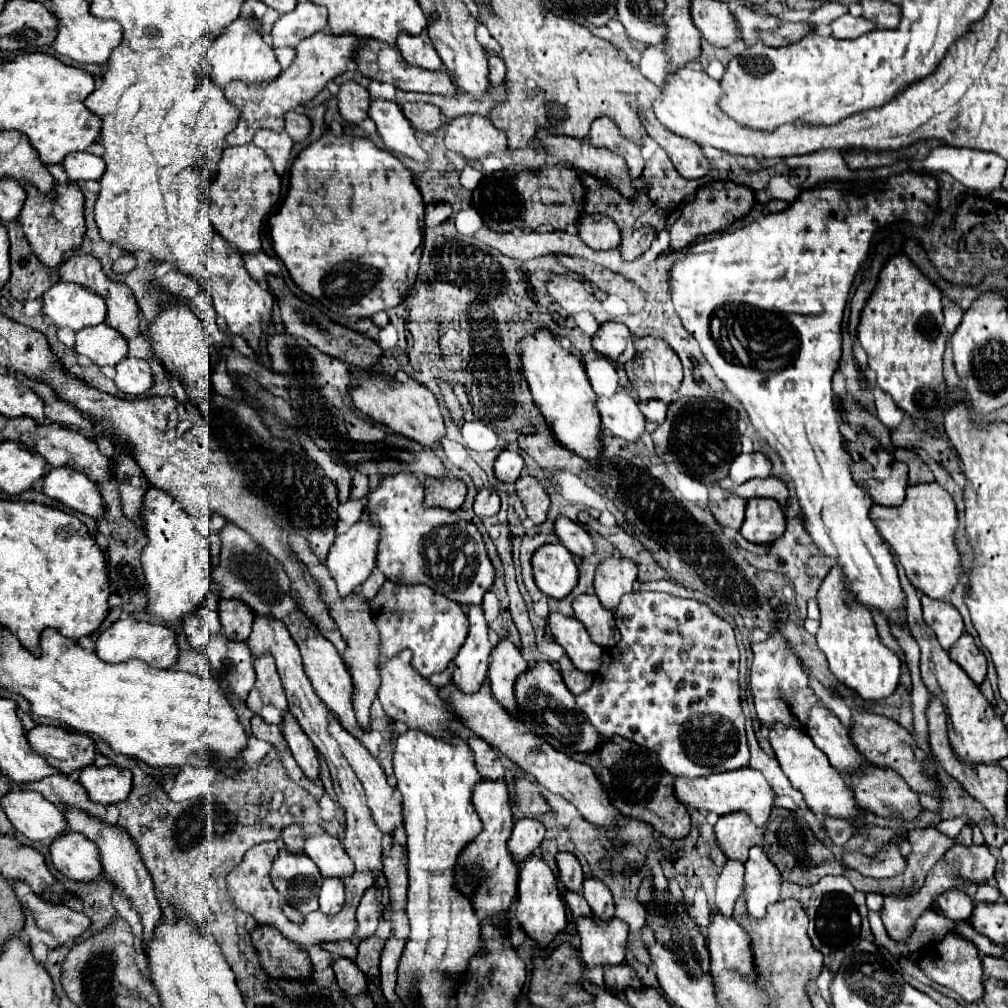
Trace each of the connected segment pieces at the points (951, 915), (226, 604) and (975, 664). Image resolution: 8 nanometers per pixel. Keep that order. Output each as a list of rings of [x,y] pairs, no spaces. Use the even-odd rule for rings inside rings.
[[[946,891],[946,895],[938,897],[938,905],[942,913],[952,921],[968,919],[970,911],[974,909],[974,903],[970,903],[970,895],[962,895],[962,891]]]
[[[220,599],[220,623],[228,639],[246,641],[254,623],[254,613],[238,599]]]
[[[964,633],[954,645],[952,649],[948,649],[948,655],[952,661],[956,661],[966,673],[968,677],[980,685],[986,677],[986,657],[984,653],[976,647],[974,637],[970,633]]]

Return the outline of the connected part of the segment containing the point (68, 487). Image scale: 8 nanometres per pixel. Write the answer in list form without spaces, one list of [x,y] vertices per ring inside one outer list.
[[[60,467],[52,469],[42,481],[44,495],[92,519],[104,517],[104,499],[98,491],[98,485],[92,483],[86,475],[72,471],[70,467]]]

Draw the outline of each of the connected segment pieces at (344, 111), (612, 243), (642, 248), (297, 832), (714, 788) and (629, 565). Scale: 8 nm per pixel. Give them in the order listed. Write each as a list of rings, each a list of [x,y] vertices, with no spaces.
[[[354,81],[340,85],[338,109],[348,123],[354,125],[362,123],[368,117],[368,107],[370,107],[370,93],[362,85]]]
[[[582,215],[580,225],[578,225],[578,235],[588,247],[596,251],[616,249],[620,243],[618,225],[606,215]]]
[[[640,227],[640,229],[634,229],[632,235],[622,237],[620,251],[626,261],[634,261],[636,257],[640,257],[642,253],[646,253],[650,249],[650,243],[656,237],[656,231],[652,229],[652,233],[650,233],[650,229],[652,227]]]
[[[290,825],[290,827],[286,827],[286,829],[282,831],[282,843],[284,843],[290,851],[294,851],[294,853],[300,853],[300,851],[302,851],[306,837],[308,837],[308,835],[306,835],[298,825]]]
[[[742,767],[738,771],[726,771],[726,773],[718,773],[718,775],[708,775],[708,777],[698,777],[698,779],[676,779],[674,793],[682,805],[688,805],[698,811],[712,811],[716,815],[746,811],[750,815],[752,823],[758,827],[768,821],[770,809],[772,809],[774,797],[776,797],[772,787],[766,783],[764,775],[750,767]]]
[[[608,557],[596,565],[594,589],[600,603],[614,611],[624,593],[630,593],[636,583],[636,563],[624,557]]]

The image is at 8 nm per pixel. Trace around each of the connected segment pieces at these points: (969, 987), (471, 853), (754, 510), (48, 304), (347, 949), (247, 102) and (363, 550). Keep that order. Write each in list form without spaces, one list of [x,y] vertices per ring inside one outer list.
[[[948,933],[940,943],[928,947],[924,955],[918,961],[920,969],[924,971],[926,977],[936,981],[938,985],[944,985],[948,989],[954,989],[964,1001],[976,1003],[984,995],[984,985],[982,985],[982,961],[978,955],[978,949],[974,947],[972,941],[958,937],[956,933]]]
[[[484,779],[482,783],[478,783],[478,787],[474,789],[474,807],[482,821],[482,831],[458,857],[456,885],[474,903],[480,919],[490,917],[498,921],[510,911],[518,885],[518,867],[506,847],[510,831],[514,827],[506,783],[502,779],[498,781]]]
[[[748,499],[740,535],[752,543],[774,543],[786,529],[784,509],[774,499]]]
[[[58,281],[42,295],[42,301],[44,315],[50,317],[56,327],[70,327],[80,331],[84,327],[106,321],[104,299],[76,283]]]
[[[336,941],[336,943],[326,943],[322,945],[326,951],[330,951],[332,955],[338,957],[346,957],[346,959],[354,959],[356,957],[356,945],[352,941]]]
[[[320,31],[298,43],[294,63],[288,69],[284,69],[278,75],[278,79],[274,79],[274,83],[266,83],[266,87],[258,87],[258,83],[250,83],[250,85],[230,83],[230,87],[226,87],[224,93],[234,105],[242,109],[242,115],[240,115],[236,129],[228,133],[226,143],[228,145],[250,143],[258,129],[282,131],[284,113],[288,113],[290,109],[296,109],[298,105],[312,101],[330,79],[344,73],[348,63],[352,61],[350,55],[354,55],[354,47],[358,47],[358,43],[364,43],[364,41],[366,39],[358,39],[358,35],[332,35],[328,31]]]
[[[362,517],[346,533],[334,539],[330,553],[326,557],[326,567],[330,569],[330,575],[336,579],[340,595],[348,595],[352,589],[356,589],[356,585],[362,585],[368,579],[370,571],[374,569],[376,551],[378,551],[378,525],[370,517]]]

